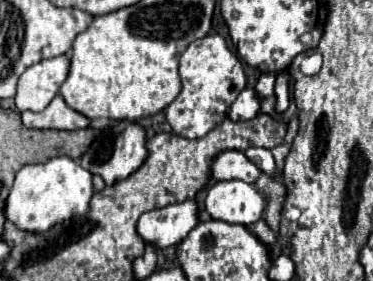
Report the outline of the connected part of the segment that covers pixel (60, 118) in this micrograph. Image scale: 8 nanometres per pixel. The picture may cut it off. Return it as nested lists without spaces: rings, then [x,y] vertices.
[[[57,95],[43,111],[33,113],[25,111],[21,113],[23,125],[29,129],[65,129],[65,131],[77,131],[87,129],[91,125],[91,119],[81,115],[79,111],[73,111],[67,107],[61,95]]]

